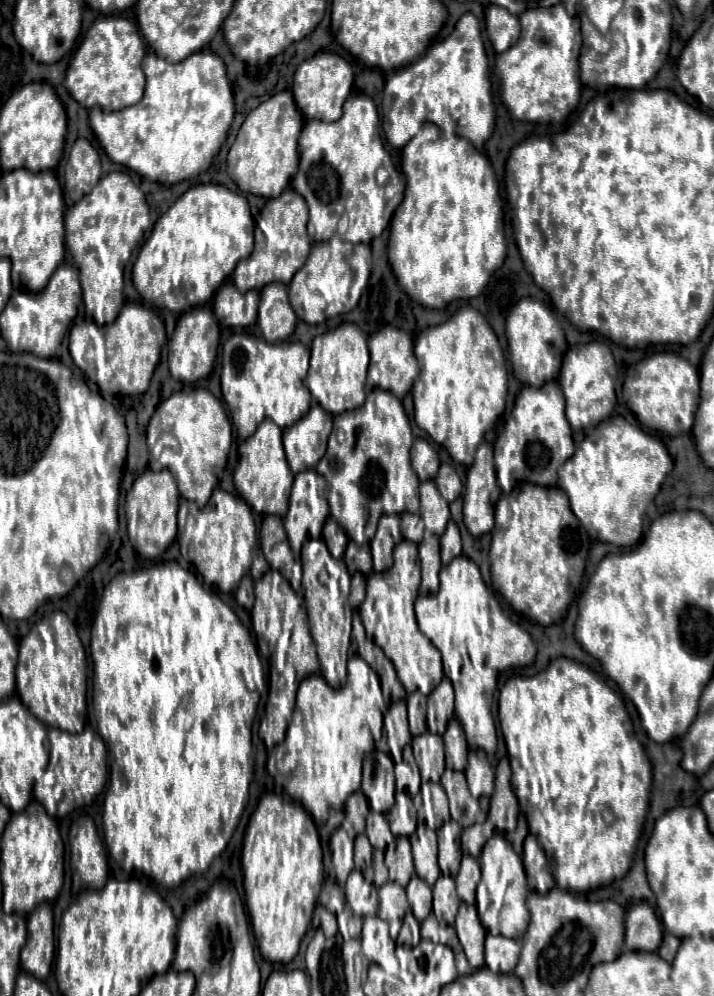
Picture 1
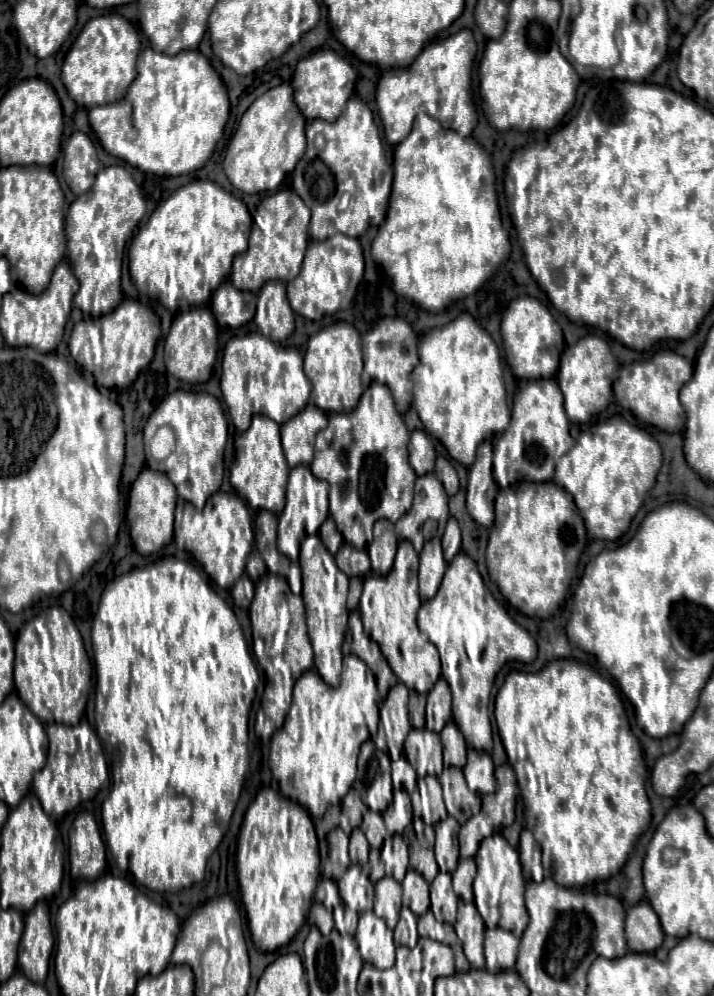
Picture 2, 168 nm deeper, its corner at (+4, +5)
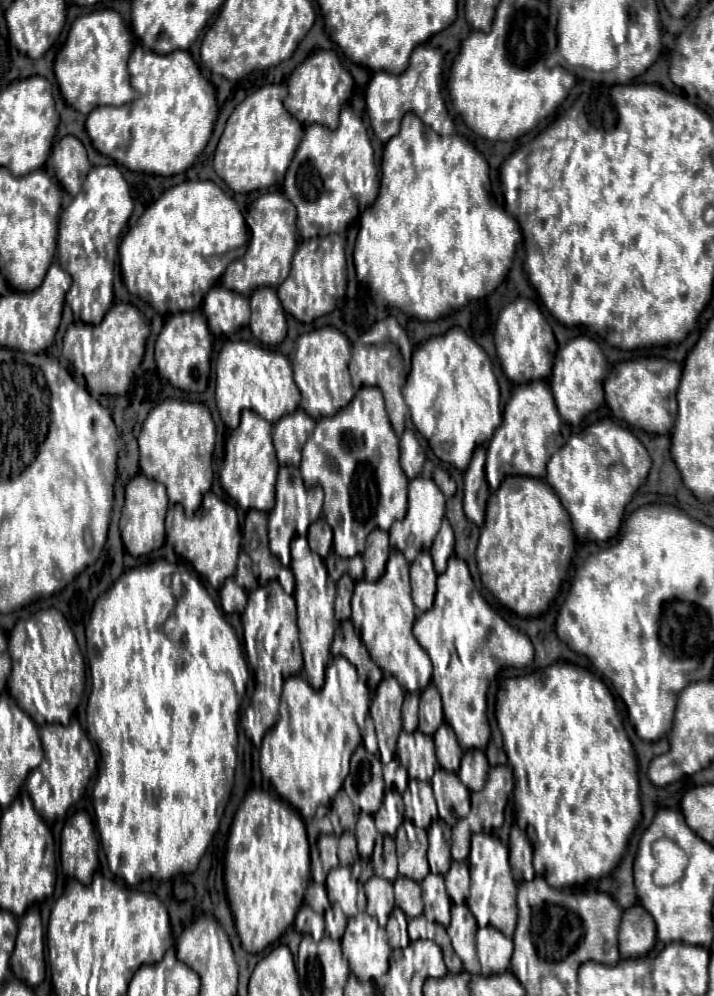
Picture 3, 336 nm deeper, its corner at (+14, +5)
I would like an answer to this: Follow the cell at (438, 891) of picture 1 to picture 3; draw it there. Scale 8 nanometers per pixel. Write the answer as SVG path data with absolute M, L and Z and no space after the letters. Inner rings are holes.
M428 874L420 883L424 902L423 914L428 920L448 926L450 922L450 896L444 888L444 876Z

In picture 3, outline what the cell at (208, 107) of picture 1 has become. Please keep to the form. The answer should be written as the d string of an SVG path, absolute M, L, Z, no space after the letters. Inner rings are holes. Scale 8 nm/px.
M136 46L128 60L128 72L130 84L140 94L140 98L118 108L116 106L94 108L86 118L86 132L92 144L98 148L98 152L110 156L118 164L134 172L148 172L156 176L174 176L186 172L206 148L214 128L214 120L218 116L214 86L202 76L198 64L186 50L176 50L174 54L160 56L144 46Z

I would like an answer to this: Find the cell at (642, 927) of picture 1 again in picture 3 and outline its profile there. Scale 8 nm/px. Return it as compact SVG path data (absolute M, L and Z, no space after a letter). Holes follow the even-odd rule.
M634 904L624 910L618 942L622 958L638 958L654 948L656 926L650 914L640 904Z

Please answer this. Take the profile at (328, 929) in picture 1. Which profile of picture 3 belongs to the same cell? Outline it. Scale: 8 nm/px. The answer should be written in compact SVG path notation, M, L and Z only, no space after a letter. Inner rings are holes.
M304 904L296 916L296 930L302 932L302 934L310 934L314 940L320 940L322 938L322 924L324 918L320 914L316 914L308 904Z

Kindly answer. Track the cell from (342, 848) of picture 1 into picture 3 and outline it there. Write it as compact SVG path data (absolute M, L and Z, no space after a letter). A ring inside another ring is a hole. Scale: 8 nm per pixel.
M322 834L318 838L318 850L320 860L324 864L324 870L332 870L339 865L338 856L336 856L336 848L338 848L338 838L332 834Z

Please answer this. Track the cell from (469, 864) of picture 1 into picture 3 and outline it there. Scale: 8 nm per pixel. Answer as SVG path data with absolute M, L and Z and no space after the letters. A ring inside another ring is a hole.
M452 862L446 878L446 890L448 896L452 898L454 904L464 904L468 898L468 888L470 888L470 872L468 872L468 862Z

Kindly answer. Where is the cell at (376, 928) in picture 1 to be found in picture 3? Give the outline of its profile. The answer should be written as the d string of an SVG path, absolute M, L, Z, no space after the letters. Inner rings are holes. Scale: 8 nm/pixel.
M358 914L348 918L342 936L342 952L350 962L350 970L360 980L374 980L386 974L392 950L388 946L386 930L378 926L376 918Z

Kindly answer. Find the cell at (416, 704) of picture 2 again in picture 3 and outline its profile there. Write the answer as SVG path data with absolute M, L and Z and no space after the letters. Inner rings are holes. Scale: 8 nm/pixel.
M408 692L402 706L402 725L406 732L416 732L418 728L418 694Z

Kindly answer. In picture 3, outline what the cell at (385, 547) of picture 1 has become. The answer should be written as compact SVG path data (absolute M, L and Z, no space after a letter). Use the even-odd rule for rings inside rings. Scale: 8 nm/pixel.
M372 530L366 538L366 550L362 552L364 560L364 580L376 582L384 574L384 566L389 557L391 546L386 530Z

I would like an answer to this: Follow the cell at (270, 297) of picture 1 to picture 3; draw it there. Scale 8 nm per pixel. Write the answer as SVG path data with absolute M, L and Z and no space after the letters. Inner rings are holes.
M262 286L250 296L250 330L266 346L276 346L286 338L286 314L278 302L276 290Z

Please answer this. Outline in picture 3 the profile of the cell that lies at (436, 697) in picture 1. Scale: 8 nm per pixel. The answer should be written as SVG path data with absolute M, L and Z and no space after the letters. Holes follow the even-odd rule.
M430 684L426 690L420 694L420 732L424 734L434 734L438 726L442 724L442 702L440 694L434 684Z

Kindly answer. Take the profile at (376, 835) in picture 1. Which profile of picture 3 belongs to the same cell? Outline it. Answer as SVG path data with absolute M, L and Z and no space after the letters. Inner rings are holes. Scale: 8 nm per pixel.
M370 814L358 816L358 824L356 824L354 834L358 838L358 852L362 856L370 856L372 848L374 848L374 840L376 840L376 828L374 828L374 820Z

